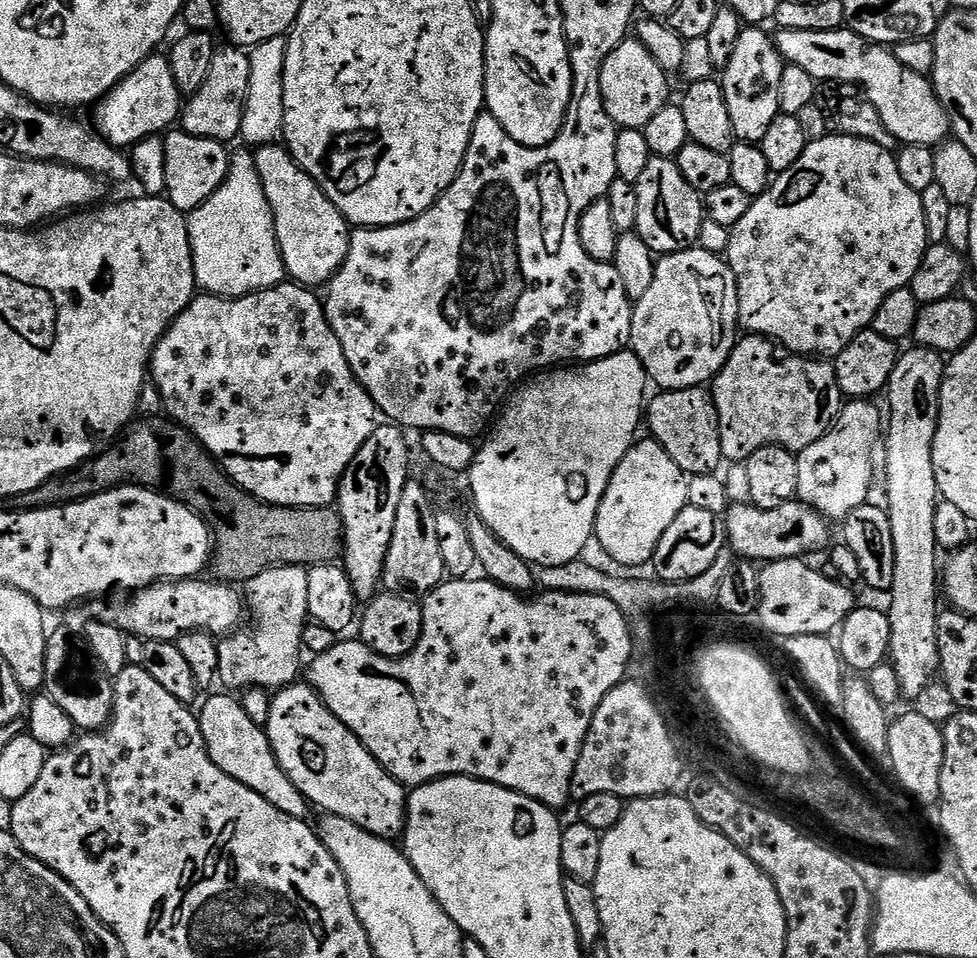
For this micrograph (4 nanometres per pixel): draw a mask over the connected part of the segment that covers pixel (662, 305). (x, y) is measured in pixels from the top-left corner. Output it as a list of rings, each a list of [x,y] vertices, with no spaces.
[[[699,246],[684,248],[681,252],[661,255],[656,260],[654,282],[650,282],[650,290],[646,290],[646,294],[635,301],[632,309],[630,348],[642,362],[649,381],[655,387],[657,384],[657,389],[673,392],[683,388],[699,388],[715,381],[717,374],[724,368],[724,363],[736,346],[739,322],[736,276],[727,259]]]

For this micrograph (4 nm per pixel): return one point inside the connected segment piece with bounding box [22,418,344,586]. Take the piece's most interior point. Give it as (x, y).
(249, 536)

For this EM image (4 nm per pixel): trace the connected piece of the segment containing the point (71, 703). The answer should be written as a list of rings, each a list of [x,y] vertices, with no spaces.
[[[52,628],[48,633],[48,645],[46,646],[46,674],[44,675],[43,691],[66,714],[70,714],[73,725],[85,733],[94,732],[103,729],[112,719],[112,703],[116,700],[116,689],[114,687],[113,677],[109,676],[108,671],[94,658],[94,654],[88,645],[88,639],[79,631],[71,632],[68,628]]]

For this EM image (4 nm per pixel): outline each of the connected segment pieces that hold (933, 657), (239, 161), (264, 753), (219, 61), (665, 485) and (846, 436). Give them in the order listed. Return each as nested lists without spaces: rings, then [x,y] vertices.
[[[912,346],[909,352],[906,350],[899,353],[899,360],[894,366],[893,373],[890,374],[888,384],[886,387],[886,395],[888,394],[888,412],[886,408],[886,435],[882,440],[882,452],[884,448],[884,476],[888,479],[888,504],[886,503],[886,511],[890,518],[890,530],[894,538],[894,582],[892,583],[892,590],[890,599],[892,605],[886,608],[888,614],[888,621],[890,622],[890,646],[888,651],[890,653],[890,663],[892,669],[898,676],[900,683],[900,695],[912,700],[916,700],[928,688],[928,683],[932,680],[932,675],[937,675],[940,666],[940,655],[938,654],[938,642],[936,641],[936,617],[938,615],[938,607],[936,608],[936,592],[938,596],[938,564],[936,568],[936,500],[938,501],[938,493],[936,491],[936,475],[934,474],[934,458],[932,451],[934,450],[934,434],[938,430],[938,418],[940,417],[940,391],[942,390],[942,382],[944,381],[944,370],[946,367],[946,360],[941,353],[937,352],[935,348],[926,348],[923,346]]]
[[[233,151],[231,157],[222,186],[187,217],[196,283],[205,293],[225,298],[248,296],[286,280],[272,207],[258,178],[255,155]]]
[[[222,695],[224,696],[210,697],[208,709],[204,713],[201,711],[198,716],[200,729],[214,766],[230,774],[230,778],[242,782],[242,786],[250,786],[250,790],[262,794],[266,802],[278,806],[282,814],[290,814],[299,820],[305,819],[310,811],[308,799],[300,793],[298,786],[294,786],[294,782],[290,782],[290,778],[276,761],[267,731],[252,721],[251,714],[235,700],[235,695]]]
[[[231,42],[221,43],[217,47],[213,60],[210,61],[210,71],[206,73],[206,82],[202,82],[202,90],[198,90],[198,94],[187,97],[178,121],[179,127],[186,134],[194,134],[198,138],[225,142],[232,142],[234,138],[236,140],[240,136],[250,82],[249,53]]]
[[[645,438],[641,444],[640,441],[633,443],[631,450],[612,472],[610,482],[606,486],[606,494],[602,494],[602,502],[598,506],[594,535],[615,561],[626,566],[641,566],[651,561],[658,542],[662,542],[662,534],[666,534],[670,522],[674,522],[674,518],[678,518],[678,514],[688,505],[688,476],[676,465],[674,458],[666,454],[662,445],[651,438]]]
[[[849,399],[840,409],[835,424],[828,429],[826,435],[818,438],[810,446],[799,449],[798,462],[798,490],[799,503],[808,504],[814,511],[820,512],[829,522],[843,522],[849,514],[858,510],[863,504],[869,503],[868,491],[872,488],[872,451],[877,451],[882,440],[882,412],[872,405],[871,399]]]

